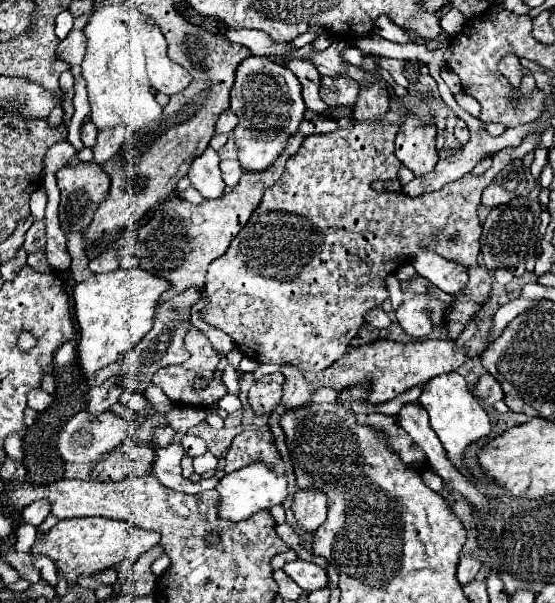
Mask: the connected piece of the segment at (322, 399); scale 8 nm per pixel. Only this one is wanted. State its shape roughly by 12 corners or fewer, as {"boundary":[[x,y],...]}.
{"boundary":[[329,387],[315,391],[317,403],[337,403],[339,393]]}

